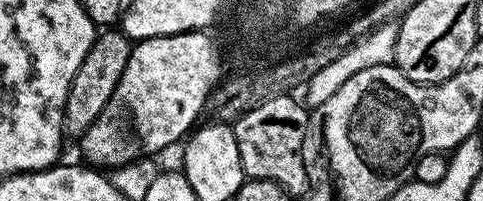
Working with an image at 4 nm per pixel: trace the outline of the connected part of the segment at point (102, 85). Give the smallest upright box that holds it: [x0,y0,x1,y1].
[63,28,132,139]

